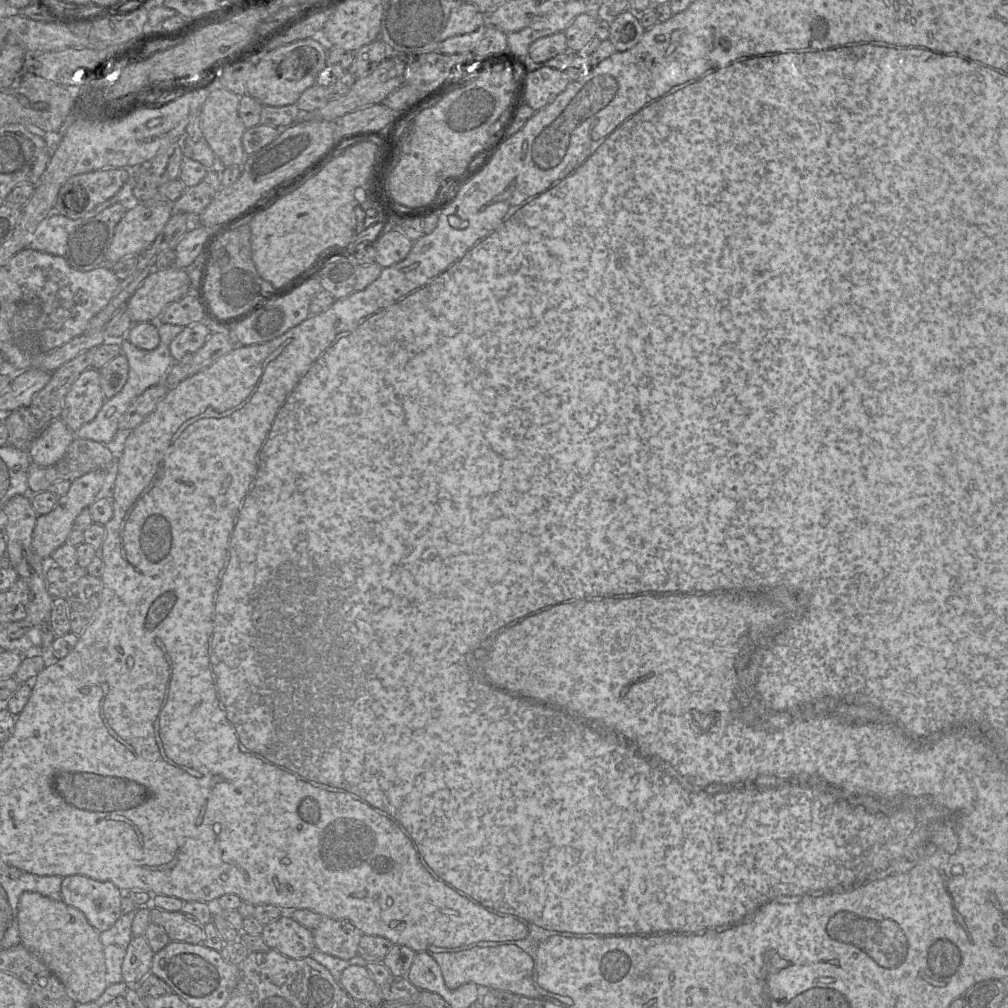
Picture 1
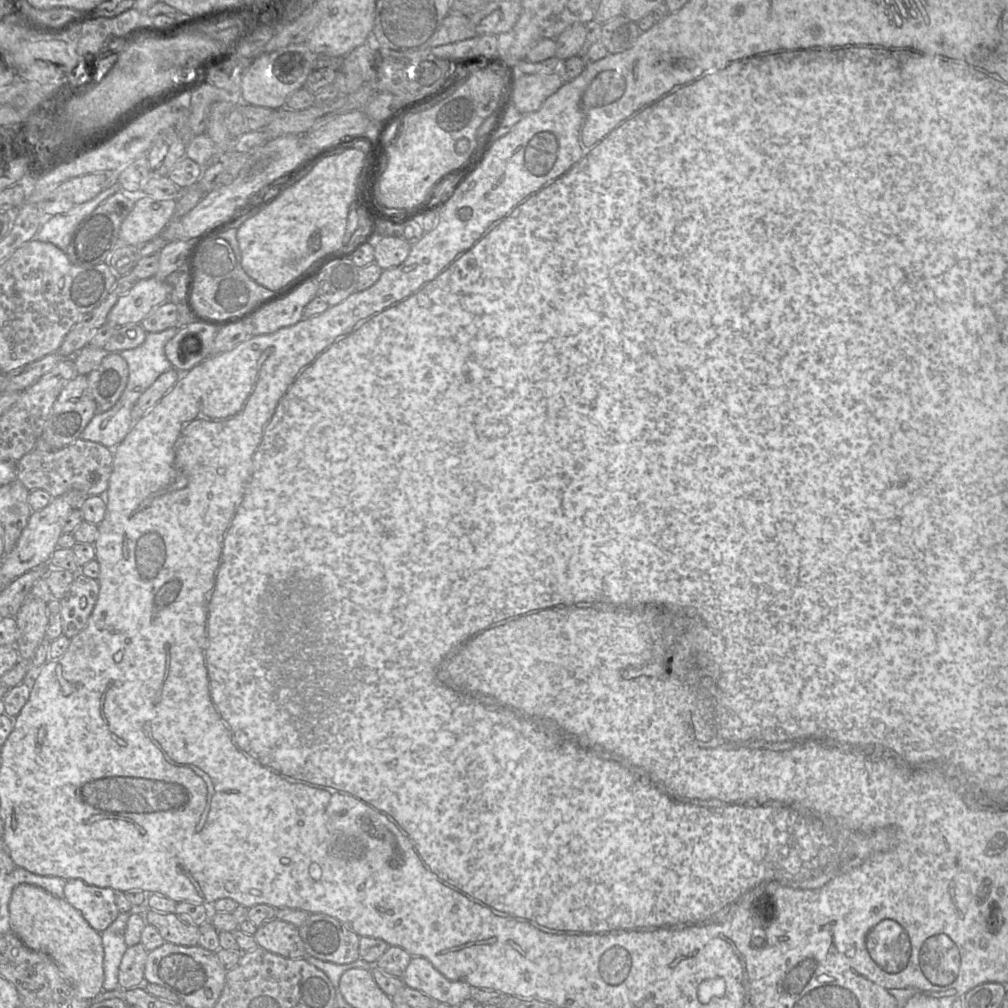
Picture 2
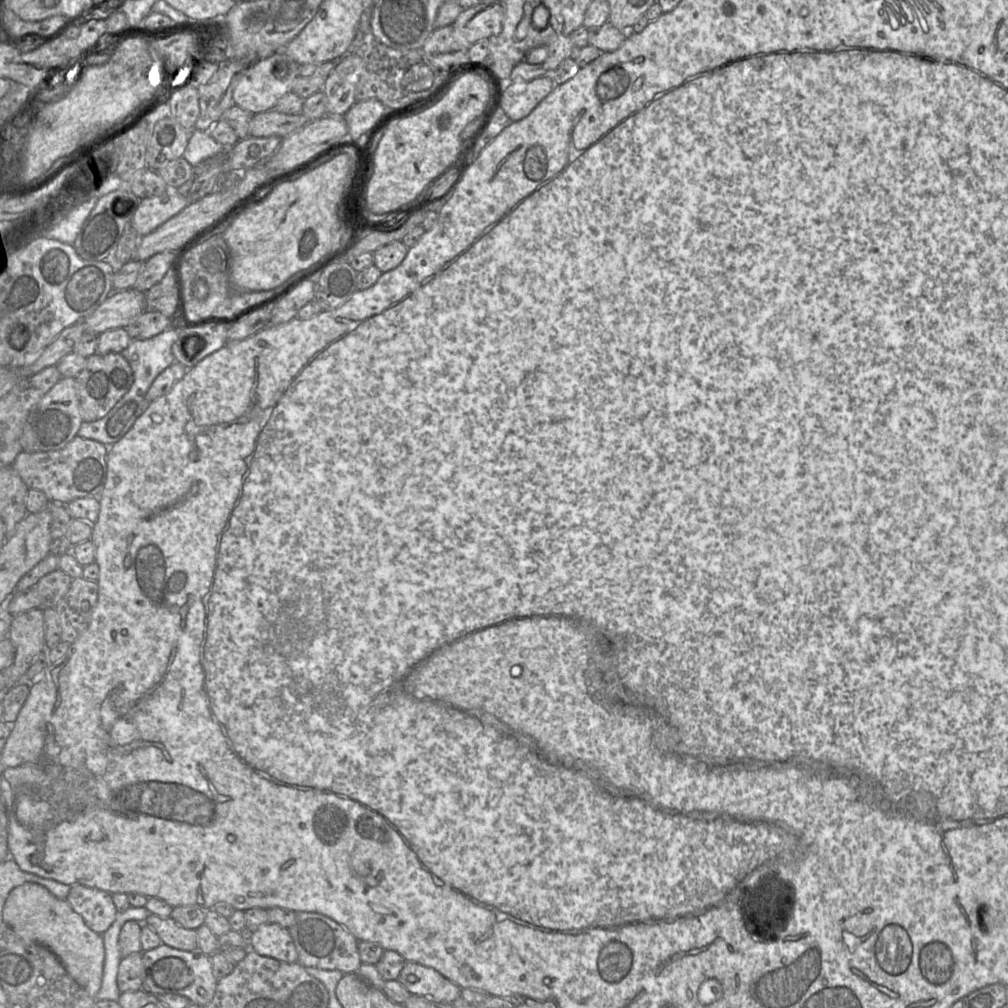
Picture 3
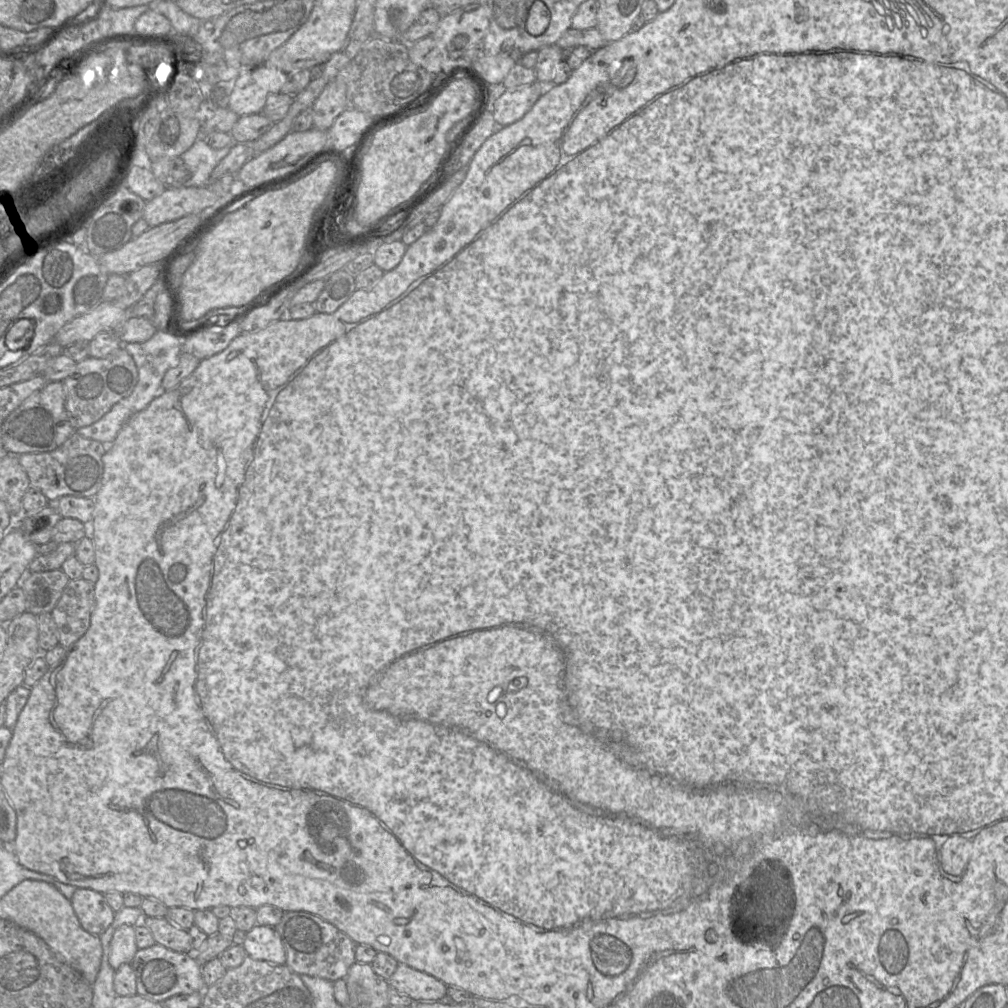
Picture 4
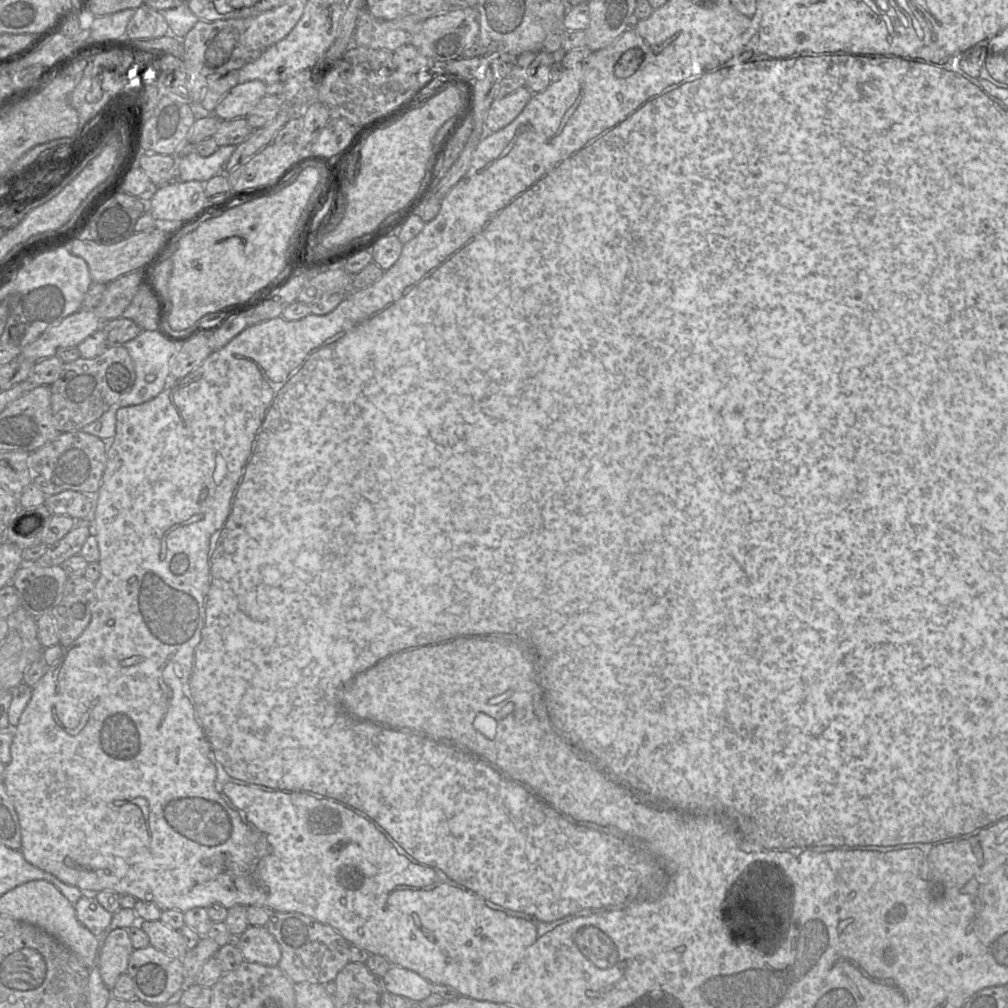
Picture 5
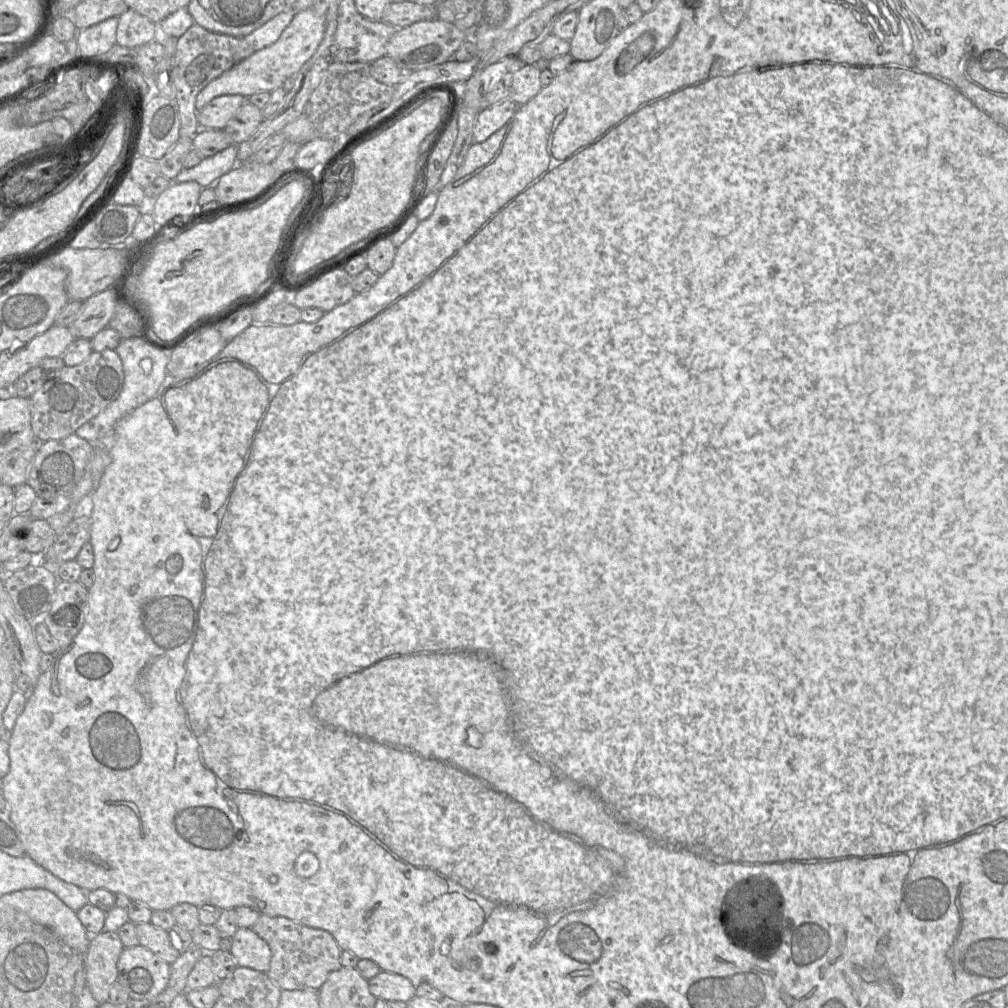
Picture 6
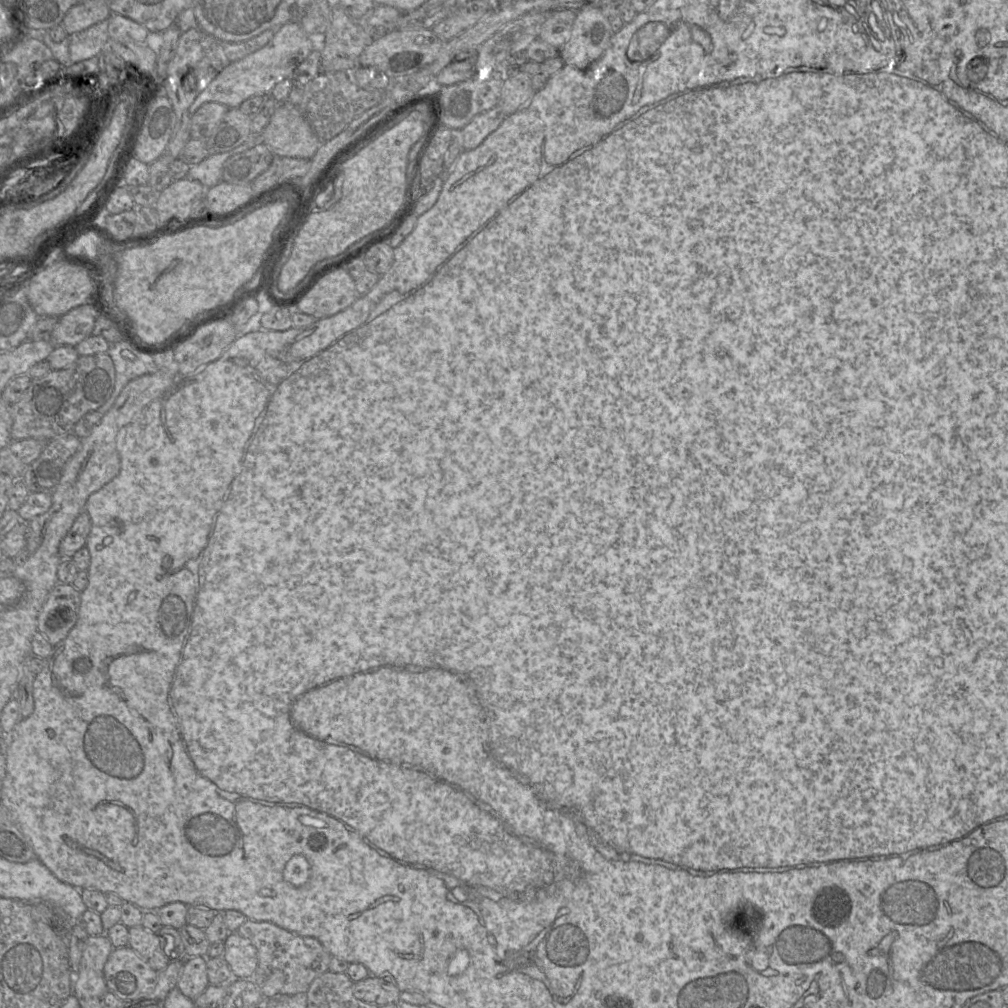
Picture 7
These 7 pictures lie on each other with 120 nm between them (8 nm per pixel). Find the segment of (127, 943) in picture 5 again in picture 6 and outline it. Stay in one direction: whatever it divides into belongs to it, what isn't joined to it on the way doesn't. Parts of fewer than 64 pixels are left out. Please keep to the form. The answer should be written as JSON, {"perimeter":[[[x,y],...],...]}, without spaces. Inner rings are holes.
{"perimeter":[[[117,932],[91,935],[84,957],[85,978],[86,986],[99,1004],[108,1001],[110,988],[117,981],[117,961],[123,949]]]}

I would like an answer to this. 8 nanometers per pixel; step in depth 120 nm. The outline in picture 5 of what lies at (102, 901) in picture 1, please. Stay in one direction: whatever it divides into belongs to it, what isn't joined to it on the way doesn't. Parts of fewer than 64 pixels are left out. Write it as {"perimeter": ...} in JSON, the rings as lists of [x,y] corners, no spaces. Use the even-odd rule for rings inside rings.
{"perimeter":[[[84,893],[74,907],[79,922],[97,937],[112,921],[113,914],[98,902],[95,894]]]}

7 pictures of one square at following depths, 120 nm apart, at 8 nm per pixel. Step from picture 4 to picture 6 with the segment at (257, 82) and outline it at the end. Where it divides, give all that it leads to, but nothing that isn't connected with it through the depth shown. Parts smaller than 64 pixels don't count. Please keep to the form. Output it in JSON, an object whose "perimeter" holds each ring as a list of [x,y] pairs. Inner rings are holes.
{"perimeter":[[[226,94],[213,98],[201,111],[198,111],[200,128],[223,129],[247,98],[239,94]]]}

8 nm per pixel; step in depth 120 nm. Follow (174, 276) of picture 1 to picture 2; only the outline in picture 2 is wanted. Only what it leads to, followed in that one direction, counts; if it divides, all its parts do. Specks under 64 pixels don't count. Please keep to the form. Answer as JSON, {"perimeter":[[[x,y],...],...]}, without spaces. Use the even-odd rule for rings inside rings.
{"perimeter":[[[155,276],[138,280],[110,310],[106,323],[117,328],[125,324],[139,324],[160,304],[168,301],[170,285]]]}

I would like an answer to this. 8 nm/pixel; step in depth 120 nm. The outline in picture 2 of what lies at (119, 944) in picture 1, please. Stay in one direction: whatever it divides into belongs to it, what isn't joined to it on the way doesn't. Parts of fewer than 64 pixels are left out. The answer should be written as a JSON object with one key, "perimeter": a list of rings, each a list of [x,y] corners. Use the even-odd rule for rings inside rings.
{"perimeter":[[[147,905],[133,906],[130,911],[121,913],[116,920],[101,932],[104,948],[104,982],[103,990],[112,991],[119,988],[119,967],[128,946],[125,943],[125,931],[130,916],[134,914],[145,915],[151,909]]]}

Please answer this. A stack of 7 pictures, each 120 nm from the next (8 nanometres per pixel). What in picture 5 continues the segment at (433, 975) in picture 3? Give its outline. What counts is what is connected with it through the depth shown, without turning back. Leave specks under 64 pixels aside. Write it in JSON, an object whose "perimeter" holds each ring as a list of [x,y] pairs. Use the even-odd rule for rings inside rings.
{"perimeter":[[[392,965],[381,981],[389,993],[405,996],[413,1002],[421,1002],[432,993],[431,982],[397,965]]]}

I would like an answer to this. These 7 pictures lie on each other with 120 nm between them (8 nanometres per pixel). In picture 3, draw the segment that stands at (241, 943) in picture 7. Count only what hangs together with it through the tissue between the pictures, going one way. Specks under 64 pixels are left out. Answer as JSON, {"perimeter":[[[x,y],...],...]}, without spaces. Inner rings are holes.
{"perimeter":[[[265,923],[252,934],[249,950],[286,963],[298,961],[298,953],[288,928]]]}

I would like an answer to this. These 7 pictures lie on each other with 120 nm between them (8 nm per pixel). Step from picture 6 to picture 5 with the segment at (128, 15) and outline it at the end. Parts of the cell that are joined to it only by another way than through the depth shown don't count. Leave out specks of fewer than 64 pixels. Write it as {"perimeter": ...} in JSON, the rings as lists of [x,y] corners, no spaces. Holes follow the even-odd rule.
{"perimeter":[[[143,4],[135,9],[127,25],[126,40],[160,38],[169,34],[169,26],[158,10]]]}

